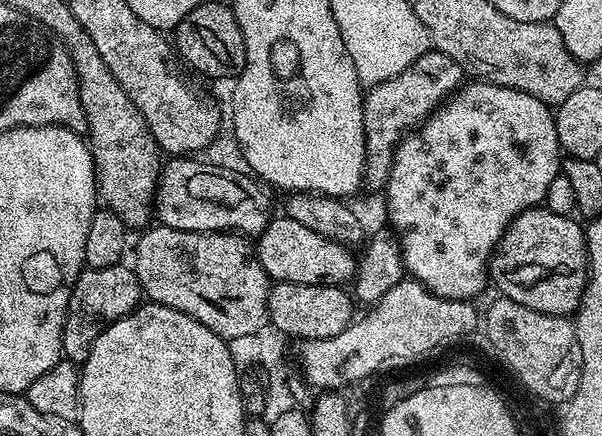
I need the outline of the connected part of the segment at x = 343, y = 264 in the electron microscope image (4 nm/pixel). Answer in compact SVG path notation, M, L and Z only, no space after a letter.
M287 216L279 217L273 217L254 242L256 259L273 283L344 286L355 279L358 258L349 247L334 240L326 240L326 236L318 236L318 232L310 232L310 228L298 224L298 220Z

